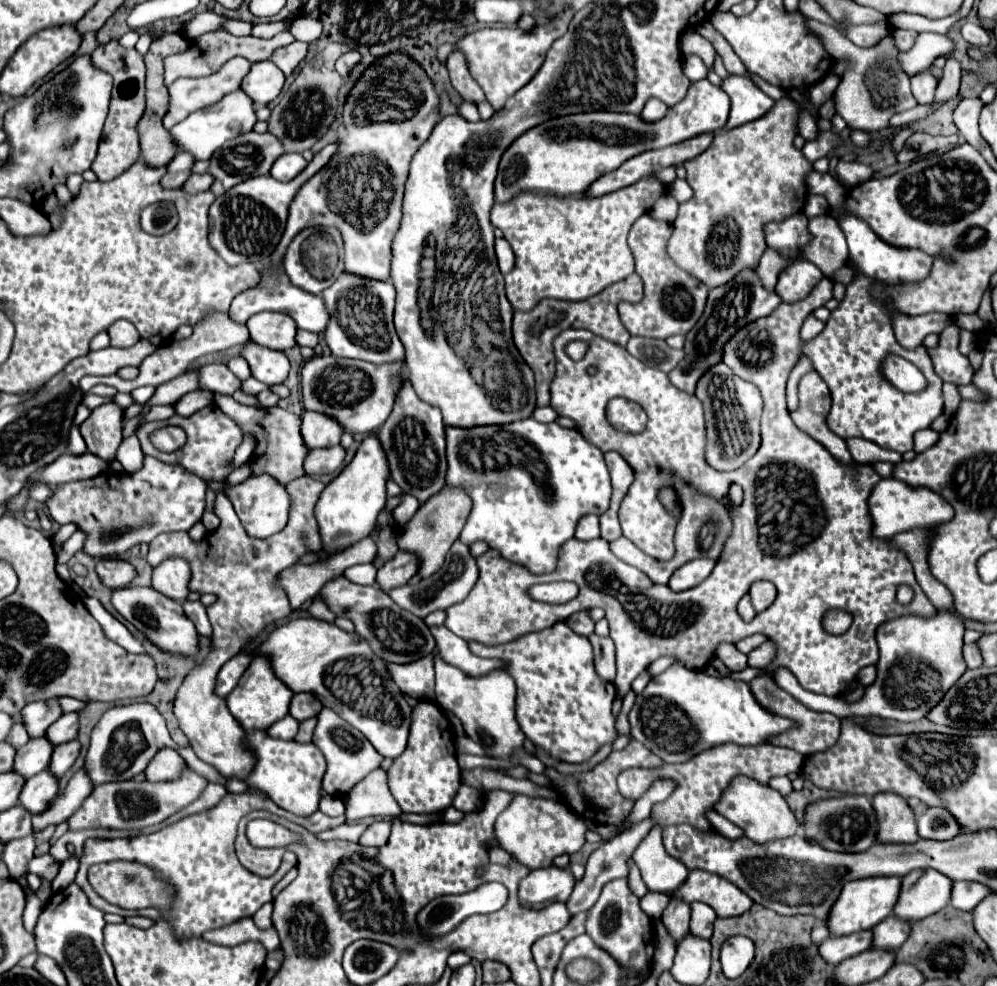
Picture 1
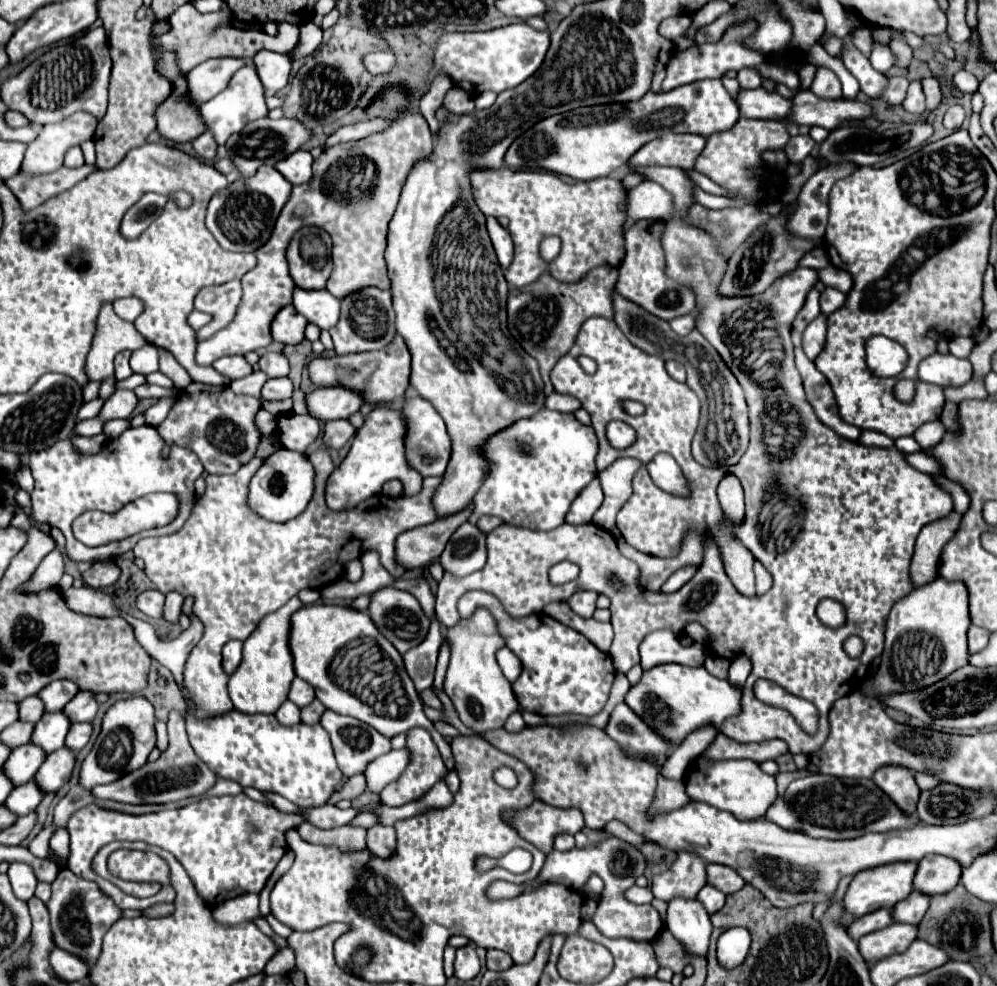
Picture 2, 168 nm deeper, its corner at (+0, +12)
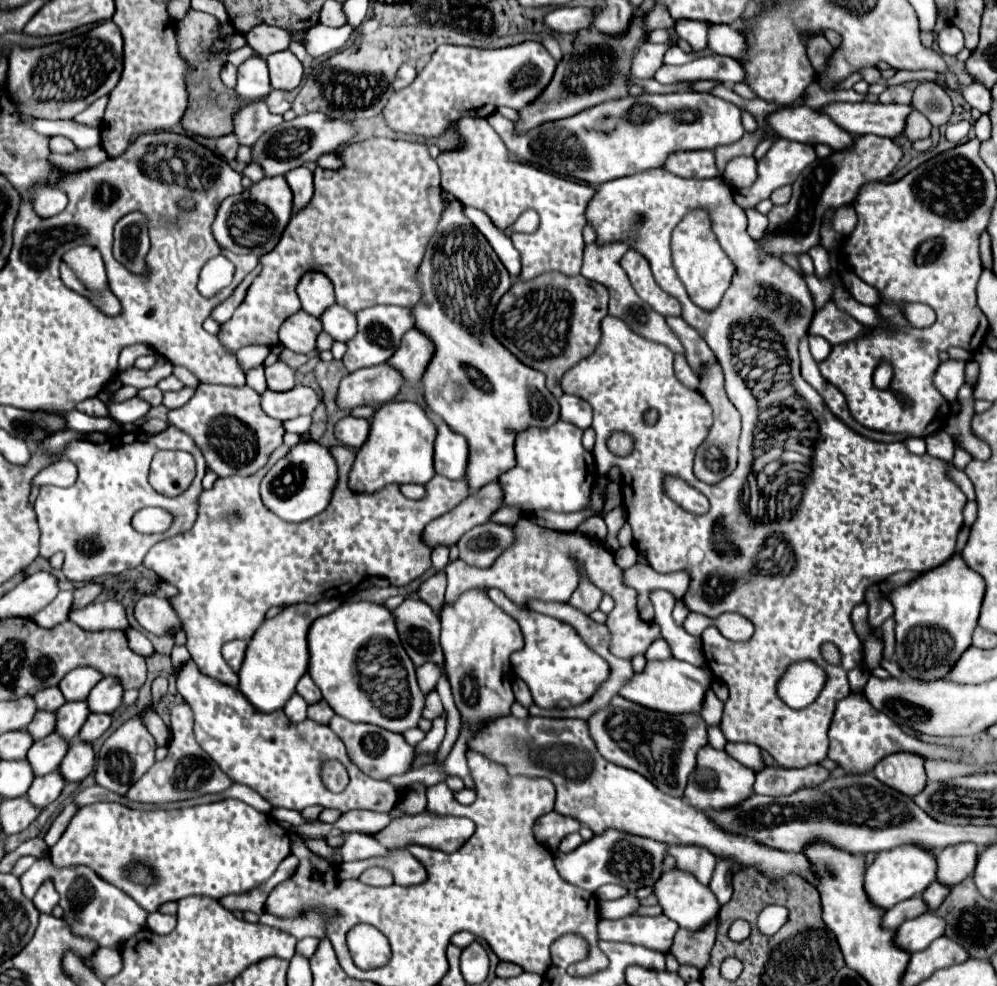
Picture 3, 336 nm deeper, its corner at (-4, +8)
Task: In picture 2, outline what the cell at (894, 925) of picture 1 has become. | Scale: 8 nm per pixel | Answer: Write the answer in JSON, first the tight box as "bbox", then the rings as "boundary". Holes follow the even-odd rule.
{"bbox":[893,890,931,924],"boundary":[[[913,890],[907,900],[901,900],[901,904],[893,906],[893,918],[895,922],[905,922],[905,924],[919,924],[921,918],[925,916],[929,908],[931,896],[925,896],[923,892]]]}

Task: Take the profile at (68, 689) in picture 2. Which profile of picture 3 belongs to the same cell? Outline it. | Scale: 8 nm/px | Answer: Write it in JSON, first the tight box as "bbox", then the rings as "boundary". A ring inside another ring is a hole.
{"bbox":[59,668,101,702],"boundary":[[[77,668],[73,672],[69,672],[61,682],[59,682],[59,690],[65,696],[67,702],[77,702],[77,700],[85,700],[91,692],[91,688],[101,680],[101,672],[97,672],[95,668]]]}

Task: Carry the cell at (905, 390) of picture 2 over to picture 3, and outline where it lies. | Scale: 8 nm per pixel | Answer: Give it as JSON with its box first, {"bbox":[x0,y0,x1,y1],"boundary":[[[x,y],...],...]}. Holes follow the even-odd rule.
{"bbox":[933,360,965,404],"boundary":[[[947,360],[941,362],[933,374],[933,386],[949,400],[951,404],[957,402],[957,392],[965,384],[965,362]]]}

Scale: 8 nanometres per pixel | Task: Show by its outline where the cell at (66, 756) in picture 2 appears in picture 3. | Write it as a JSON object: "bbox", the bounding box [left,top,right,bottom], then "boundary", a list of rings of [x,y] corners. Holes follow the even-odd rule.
{"bbox":[59,740,95,782],"boundary":[[[73,740],[73,744],[69,746],[59,772],[67,782],[81,782],[85,776],[91,774],[95,764],[95,754],[91,744],[83,744],[81,740]]]}

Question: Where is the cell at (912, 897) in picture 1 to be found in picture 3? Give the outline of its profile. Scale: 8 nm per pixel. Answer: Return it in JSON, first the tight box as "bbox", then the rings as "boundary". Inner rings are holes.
{"bbox":[937,842,977,888],"boundary":[[[971,842],[947,846],[937,854],[937,882],[953,888],[973,874],[977,862],[977,846]]]}

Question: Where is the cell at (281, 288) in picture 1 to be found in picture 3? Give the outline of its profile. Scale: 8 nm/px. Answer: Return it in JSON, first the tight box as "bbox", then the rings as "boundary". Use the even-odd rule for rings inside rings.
{"bbox":[319,304,357,342],"boundary":[[[333,304],[331,308],[327,308],[319,316],[319,322],[323,326],[323,332],[327,332],[329,336],[333,336],[333,340],[339,340],[339,342],[351,340],[357,332],[355,314],[351,314],[347,308],[341,308],[339,304]]]}

